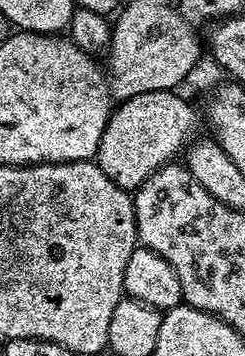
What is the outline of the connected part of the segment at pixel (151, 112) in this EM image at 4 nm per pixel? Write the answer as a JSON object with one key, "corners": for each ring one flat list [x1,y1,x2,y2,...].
{"corners":[[177,90,140,92,114,107,103,138,99,138,95,163,124,192,132,193,144,180,151,178,155,170,174,163,194,139,199,112,181,94]]}

